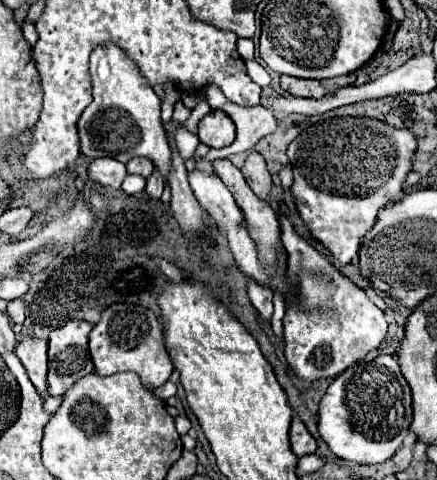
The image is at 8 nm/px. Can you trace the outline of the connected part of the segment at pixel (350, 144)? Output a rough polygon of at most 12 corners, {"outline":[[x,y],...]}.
{"outline":[[368,117],[288,147],[310,233],[350,263],[404,197],[416,135]]}

